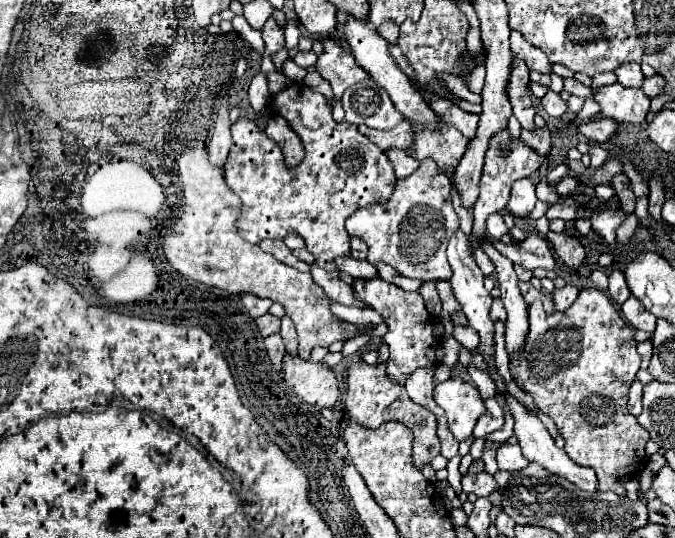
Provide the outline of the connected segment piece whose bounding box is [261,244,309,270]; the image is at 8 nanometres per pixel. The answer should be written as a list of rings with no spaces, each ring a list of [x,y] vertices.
[[[261,244],[261,248],[263,248],[265,252],[269,252],[269,254],[273,254],[277,260],[281,260],[281,262],[285,262],[285,264],[297,268],[297,270],[309,270],[307,264],[301,262],[299,258],[295,258],[293,252],[291,252],[285,244]]]

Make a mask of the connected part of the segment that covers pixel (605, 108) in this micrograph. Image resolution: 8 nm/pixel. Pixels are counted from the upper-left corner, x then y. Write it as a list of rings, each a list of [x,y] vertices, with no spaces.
[[[619,82],[595,88],[591,98],[601,104],[601,116],[617,122],[643,122],[651,100],[641,88],[625,88]]]

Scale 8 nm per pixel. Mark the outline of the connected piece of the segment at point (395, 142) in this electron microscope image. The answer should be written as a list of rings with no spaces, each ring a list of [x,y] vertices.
[[[403,120],[397,128],[393,130],[371,130],[371,128],[365,128],[365,126],[359,126],[359,130],[369,138],[373,140],[373,144],[377,144],[381,150],[389,150],[389,148],[403,148],[403,150],[409,150],[413,148],[415,144],[415,132],[413,132],[413,126]]]

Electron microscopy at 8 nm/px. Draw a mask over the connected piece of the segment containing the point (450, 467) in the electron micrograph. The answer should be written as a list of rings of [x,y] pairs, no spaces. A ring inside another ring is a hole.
[[[457,455],[448,461],[446,467],[448,471],[447,481],[450,487],[452,487],[452,489],[455,491],[457,495],[459,495],[462,492],[462,485],[461,485],[462,476],[459,472],[460,462],[461,462],[461,457]]]

